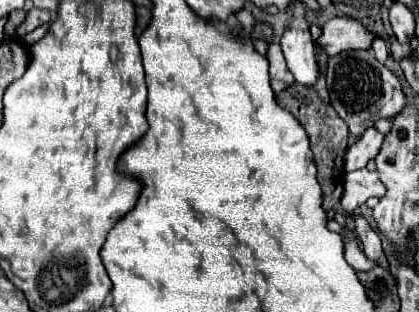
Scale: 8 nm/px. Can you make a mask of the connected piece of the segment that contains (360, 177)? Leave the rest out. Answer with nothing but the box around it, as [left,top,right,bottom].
[341,170,383,212]

